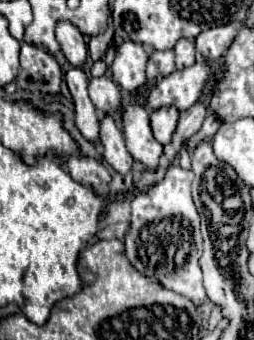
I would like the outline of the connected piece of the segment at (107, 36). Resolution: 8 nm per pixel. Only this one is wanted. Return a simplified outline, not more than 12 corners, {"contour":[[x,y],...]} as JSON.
{"contour":[[113,24],[103,34],[91,36],[87,44],[93,60],[105,54],[111,38]]}

